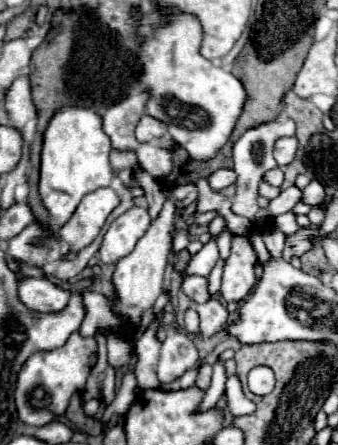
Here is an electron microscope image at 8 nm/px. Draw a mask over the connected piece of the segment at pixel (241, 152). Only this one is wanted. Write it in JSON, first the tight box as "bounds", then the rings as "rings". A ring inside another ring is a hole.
{"bounds":[232,117,296,219],"rings":[[[288,117],[282,119],[274,119],[274,121],[266,121],[264,125],[256,125],[252,129],[248,129],[234,145],[234,171],[238,173],[238,183],[236,183],[236,195],[232,197],[232,209],[238,215],[244,215],[248,219],[254,219],[254,216],[260,210],[258,198],[258,181],[262,177],[262,173],[266,173],[270,169],[270,155],[274,149],[274,143],[280,137],[286,135],[294,135],[296,133],[296,123]]]}

